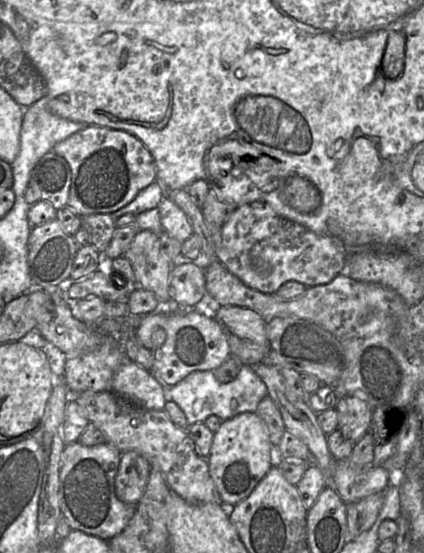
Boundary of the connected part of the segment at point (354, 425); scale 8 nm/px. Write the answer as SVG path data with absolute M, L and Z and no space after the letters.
M339 396L336 407L338 430L342 435L356 443L369 429L373 409L357 396Z

